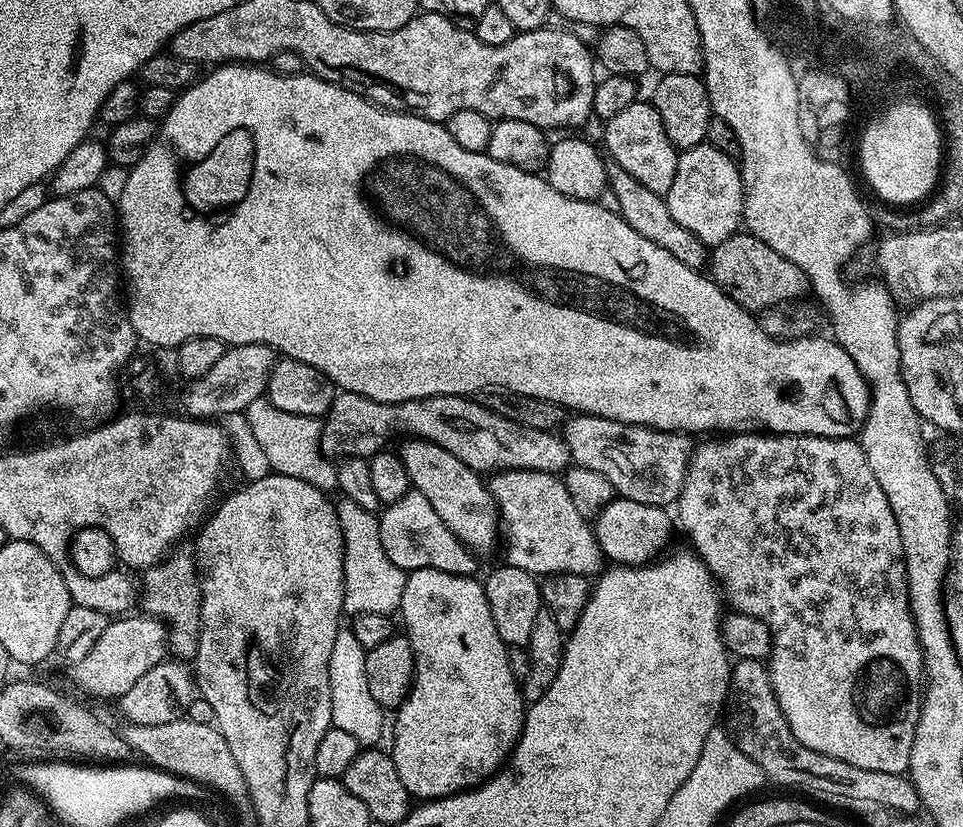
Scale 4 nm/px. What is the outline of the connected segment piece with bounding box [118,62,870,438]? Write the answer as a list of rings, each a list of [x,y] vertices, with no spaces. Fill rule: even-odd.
[[[225,62],[225,63],[223,63],[223,64],[221,64],[221,65],[219,65],[219,66],[216,66],[216,67],[213,67],[213,68],[212,68],[212,69],[211,69],[211,70],[208,70],[208,71],[205,71],[205,72],[204,72],[204,73],[203,73],[203,75],[201,75],[201,76],[200,76],[200,77],[199,77],[199,79],[197,79],[197,80],[196,80],[196,82],[195,82],[195,83],[192,83],[192,84],[191,84],[191,85],[189,85],[189,86],[188,86],[188,87],[187,87],[187,88],[185,88],[185,89],[183,89],[183,91],[181,91],[181,92],[180,92],[180,93],[179,93],[179,95],[177,95],[177,97],[176,97],[176,100],[175,100],[175,101],[174,101],[174,103],[173,103],[173,104],[172,104],[172,105],[171,105],[171,106],[170,106],[170,110],[169,110],[169,111],[168,111],[168,112],[167,112],[167,113],[166,113],[166,114],[165,114],[165,116],[164,116],[164,117],[162,117],[162,119],[161,119],[161,120],[160,120],[160,121],[159,121],[159,124],[158,124],[158,127],[157,127],[157,129],[156,129],[156,135],[155,135],[155,136],[153,136],[153,138],[152,138],[152,140],[151,140],[151,142],[149,142],[149,144],[148,144],[148,147],[147,147],[147,148],[145,148],[145,149],[144,149],[144,153],[143,153],[143,154],[142,154],[142,158],[141,158],[141,159],[140,159],[140,161],[139,161],[139,162],[137,162],[137,164],[133,164],[133,165],[132,165],[132,167],[131,167],[131,168],[129,168],[129,169],[128,169],[128,177],[127,177],[127,178],[126,178],[126,190],[125,190],[125,192],[124,192],[124,193],[123,193],[123,194],[122,194],[122,198],[121,198],[121,199],[120,199],[120,200],[119,200],[119,201],[118,201],[118,232],[119,232],[119,235],[120,235],[120,236],[121,236],[121,237],[122,237],[122,243],[121,243],[121,244],[120,244],[120,245],[119,245],[119,248],[118,248],[118,260],[119,260],[119,263],[120,263],[120,264],[121,264],[121,265],[122,265],[122,280],[123,280],[123,283],[124,283],[124,284],[125,284],[125,285],[126,285],[126,307],[127,307],[127,310],[128,310],[128,317],[129,317],[129,318],[130,318],[130,322],[131,322],[131,323],[132,323],[132,325],[133,325],[133,326],[134,326],[134,330],[135,330],[135,331],[136,331],[136,334],[137,334],[137,337],[139,337],[139,339],[140,339],[140,340],[141,340],[141,341],[143,341],[143,343],[144,343],[144,340],[145,340],[145,342],[146,342],[146,343],[148,343],[148,344],[153,344],[153,346],[154,346],[154,347],[153,347],[153,349],[156,349],[156,350],[159,350],[159,349],[162,349],[162,348],[175,348],[175,349],[177,349],[177,348],[179,348],[179,347],[180,347],[180,344],[181,344],[181,343],[182,343],[182,342],[186,342],[186,341],[187,341],[187,340],[189,340],[189,339],[190,339],[190,338],[194,338],[194,337],[195,337],[195,336],[205,336],[205,337],[206,337],[206,338],[218,338],[218,339],[219,339],[219,340],[220,340],[220,341],[221,341],[221,342],[222,342],[222,343],[224,343],[224,345],[225,345],[225,346],[231,346],[231,345],[234,345],[234,344],[265,344],[265,345],[266,345],[266,346],[270,346],[270,347],[271,347],[271,348],[273,348],[273,350],[275,350],[275,351],[276,351],[276,352],[277,352],[277,353],[279,353],[279,355],[280,355],[280,356],[281,356],[281,357],[284,357],[284,358],[287,358],[287,359],[289,359],[289,360],[297,360],[297,361],[298,361],[298,362],[306,362],[306,366],[314,366],[314,370],[318,370],[318,371],[319,371],[319,372],[321,372],[321,373],[322,373],[322,374],[326,374],[326,378],[327,378],[327,379],[328,379],[328,381],[329,381],[329,382],[331,382],[331,383],[332,383],[332,384],[335,384],[335,385],[336,385],[336,387],[337,387],[337,389],[339,389],[339,391],[342,391],[342,392],[353,392],[353,393],[354,393],[354,394],[362,394],[362,395],[363,395],[363,396],[365,396],[365,397],[366,397],[366,398],[374,398],[374,402],[386,402],[386,403],[387,403],[387,404],[397,404],[397,403],[398,403],[398,402],[410,402],[410,401],[411,401],[411,400],[417,400],[417,399],[418,399],[418,398],[430,398],[430,397],[431,397],[431,396],[467,396],[467,397],[471,397],[471,396],[472,396],[472,395],[473,395],[473,394],[480,394],[480,393],[483,393],[483,392],[484,392],[484,391],[485,391],[485,390],[503,390],[503,391],[505,391],[505,392],[517,392],[517,393],[518,393],[518,394],[524,394],[524,395],[529,395],[529,396],[531,396],[531,397],[533,397],[533,398],[538,398],[538,399],[545,399],[545,400],[546,400],[546,402],[552,402],[552,403],[556,403],[556,404],[558,404],[558,405],[560,405],[560,407],[562,407],[562,408],[563,408],[563,409],[565,409],[565,410],[571,410],[571,408],[573,408],[573,409],[572,409],[572,410],[571,410],[571,411],[572,411],[572,412],[573,412],[573,413],[576,413],[576,414],[583,414],[583,415],[585,415],[585,416],[601,416],[601,417],[602,417],[602,418],[610,418],[610,419],[611,419],[611,420],[613,420],[613,421],[614,421],[614,422],[626,422],[626,423],[627,423],[627,424],[641,424],[641,425],[642,425],[642,426],[646,426],[646,427],[647,427],[647,428],[657,428],[657,429],[658,429],[658,430],[662,430],[662,431],[663,431],[663,432],[683,432],[683,433],[685,433],[685,434],[693,434],[693,433],[692,433],[692,432],[708,432],[708,433],[704,433],[704,434],[783,434],[783,435],[785,435],[785,436],[834,436],[834,437],[837,437],[837,438],[852,438],[852,437],[855,437],[855,436],[856,436],[856,435],[857,435],[857,433],[859,433],[859,430],[860,430],[860,426],[861,426],[861,424],[863,424],[863,423],[864,423],[864,419],[865,419],[865,418],[866,418],[866,414],[867,414],[867,413],[868,413],[868,402],[869,402],[869,399],[870,399],[870,393],[869,393],[869,391],[868,391],[868,383],[867,383],[867,381],[865,381],[865,380],[864,380],[864,375],[863,375],[863,373],[861,373],[861,372],[860,372],[860,370],[859,370],[859,368],[858,368],[858,366],[857,366],[857,365],[856,365],[856,363],[855,363],[855,362],[854,362],[854,358],[850,358],[850,354],[846,354],[846,350],[845,350],[845,349],[844,349],[844,347],[843,347],[843,346],[841,346],[841,344],[838,344],[838,343],[836,343],[836,341],[835,341],[835,339],[832,339],[832,338],[829,338],[829,337],[828,337],[828,336],[827,336],[827,335],[825,335],[825,336],[826,336],[826,337],[824,337],[824,336],[812,336],[812,335],[813,335],[813,334],[805,334],[805,335],[802,335],[802,336],[797,336],[797,337],[795,337],[795,338],[777,338],[777,337],[774,337],[774,336],[771,336],[771,335],[770,335],[770,333],[769,333],[769,332],[768,332],[768,331],[767,331],[767,330],[766,330],[766,329],[764,329],[764,325],[763,325],[763,323],[761,323],[761,321],[760,321],[760,320],[759,320],[759,319],[757,319],[757,317],[756,317],[756,316],[755,316],[755,315],[753,315],[753,313],[750,313],[750,312],[747,312],[747,311],[746,311],[746,310],[745,310],[745,308],[743,308],[743,307],[742,307],[742,306],[738,306],[738,302],[734,302],[734,301],[733,301],[733,300],[731,300],[731,298],[729,298],[729,297],[728,297],[728,295],[727,295],[727,294],[726,294],[726,293],[725,293],[725,292],[723,292],[723,290],[721,290],[721,289],[720,289],[720,287],[719,287],[719,286],[718,286],[718,285],[716,285],[716,283],[715,283],[715,282],[713,282],[713,280],[711,280],[711,279],[710,279],[710,278],[709,278],[709,277],[708,277],[708,276],[707,276],[707,275],[705,275],[705,273],[704,273],[704,272],[703,272],[703,271],[700,271],[700,270],[697,270],[697,269],[695,269],[695,268],[691,268],[691,267],[690,267],[690,266],[682,266],[682,262],[678,262],[678,258],[674,258],[674,254],[669,254],[669,252],[667,252],[667,250],[662,250],[662,246],[654,246],[654,242],[650,242],[650,238],[642,238],[642,234],[638,234],[638,230],[634,230],[634,229],[633,229],[633,228],[632,228],[632,227],[631,227],[631,226],[629,226],[629,224],[628,224],[628,223],[626,223],[626,222],[625,222],[625,221],[624,221],[624,219],[623,219],[623,218],[621,218],[621,217],[620,217],[620,213],[619,213],[619,212],[611,212],[611,211],[610,211],[610,210],[606,210],[606,209],[605,209],[605,208],[603,208],[603,207],[602,207],[602,206],[601,206],[601,205],[600,205],[600,203],[599,203],[599,202],[597,202],[597,201],[594,201],[594,200],[575,200],[575,199],[574,199],[574,198],[566,198],[566,194],[558,194],[558,190],[554,190],[554,186],[550,186],[550,185],[549,185],[549,184],[548,184],[548,182],[547,182],[547,179],[545,179],[545,177],[544,177],[544,176],[543,176],[543,175],[540,175],[540,174],[537,174],[537,173],[535,173],[535,172],[527,172],[527,171],[526,171],[526,170],[518,170],[518,166],[506,166],[506,162],[498,162],[498,161],[497,161],[497,160],[495,160],[495,159],[494,159],[494,158],[490,158],[490,157],[489,157],[489,156],[488,156],[488,153],[487,153],[487,152],[471,152],[471,151],[470,151],[470,150],[462,150],[462,146],[458,146],[458,142],[454,142],[454,138],[453,138],[453,137],[452,137],[452,136],[451,136],[451,135],[450,135],[450,133],[449,133],[449,132],[448,132],[448,130],[447,130],[447,127],[445,127],[445,125],[444,125],[444,124],[443,124],[443,123],[440,123],[440,122],[437,122],[437,121],[434,121],[434,120],[427,120],[427,119],[426,119],[426,118],[422,118],[422,117],[421,117],[421,116],[413,116],[413,115],[412,115],[412,113],[410,113],[410,112],[393,112],[393,111],[392,111],[392,109],[390,109],[390,108],[381,108],[381,107],[380,107],[380,105],[378,105],[378,104],[373,104],[373,103],[372,103],[372,101],[371,101],[371,100],[367,100],[367,98],[366,98],[366,97],[364,97],[364,96],[360,96],[360,95],[358,95],[358,93],[356,93],[356,92],[351,92],[351,91],[350,91],[350,90],[346,90],[346,89],[345,89],[345,88],[343,88],[343,87],[342,87],[342,86],[338,86],[338,85],[337,85],[337,84],[331,84],[331,82],[330,82],[330,81],[328,81],[328,80],[323,80],[323,79],[322,79],[322,78],[318,78],[318,77],[317,77],[317,76],[313,76],[313,75],[311,75],[311,74],[299,74],[299,75],[284,75],[284,74],[282,74],[282,73],[280,73],[280,72],[277,72],[277,71],[275,71],[275,70],[273,70],[273,69],[272,69],[272,68],[271,68],[271,67],[268,67],[268,66],[261,66],[261,65],[260,65],[260,64],[259,64],[259,63],[256,63],[256,62]],[[788,391],[792,391],[792,392],[796,392],[796,396],[788,396]]]

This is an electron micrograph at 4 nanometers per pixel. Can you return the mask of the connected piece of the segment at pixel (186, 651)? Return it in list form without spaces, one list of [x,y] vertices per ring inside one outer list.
[[[183,546],[177,547],[175,551],[171,554],[164,556],[159,563],[154,564],[151,567],[143,569],[142,576],[144,576],[144,584],[142,580],[142,591],[138,596],[138,604],[147,615],[155,616],[157,620],[164,621],[167,629],[168,629],[168,647],[170,649],[171,655],[173,657],[179,658],[181,661],[188,662],[193,659],[196,655],[196,651],[198,650],[198,638],[200,637],[200,577],[198,575],[198,569],[196,566],[196,557],[194,555],[193,549],[191,547],[182,548]]]

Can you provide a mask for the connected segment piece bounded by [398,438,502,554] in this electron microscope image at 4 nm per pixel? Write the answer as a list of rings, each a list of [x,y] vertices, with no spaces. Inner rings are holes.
[[[419,438],[405,440],[408,441],[398,448],[398,455],[406,466],[412,488],[426,496],[446,527],[473,553],[488,552],[495,544],[497,547],[502,532],[500,510],[481,473],[472,471],[466,462],[454,458],[450,450],[434,446],[434,442]]]

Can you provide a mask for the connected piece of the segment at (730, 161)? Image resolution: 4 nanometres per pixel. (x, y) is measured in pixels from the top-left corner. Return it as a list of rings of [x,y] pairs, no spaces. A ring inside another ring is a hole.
[[[710,143],[699,144],[683,149],[677,155],[674,182],[666,193],[668,213],[686,226],[694,238],[706,246],[715,246],[726,242],[726,238],[741,231],[744,218],[744,177],[733,157],[722,154]]]

